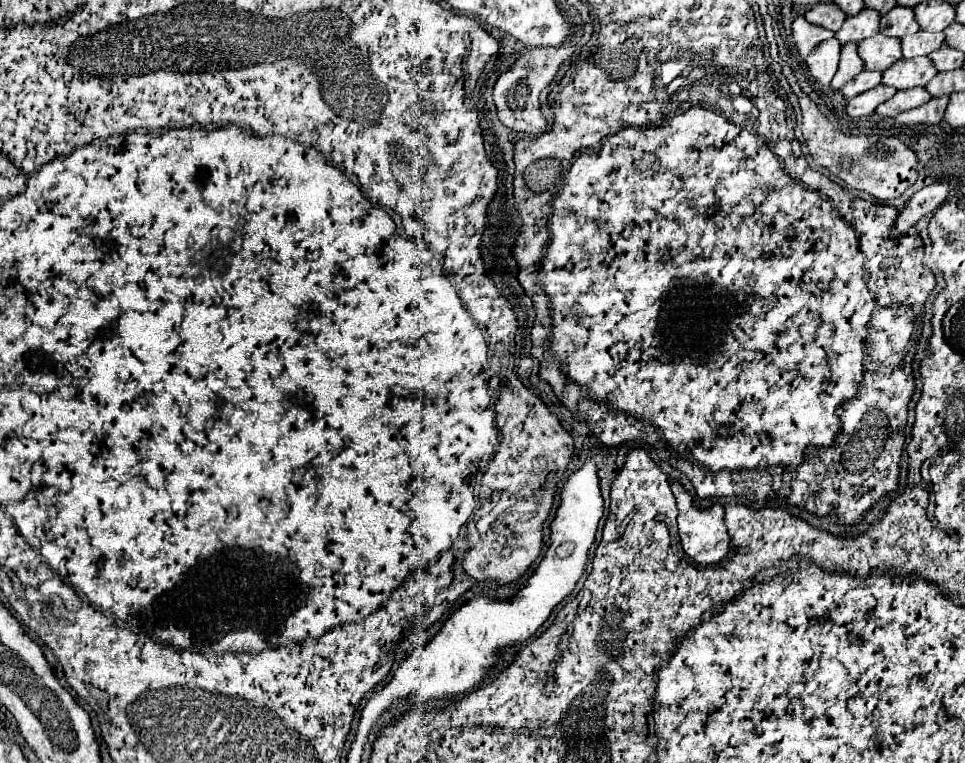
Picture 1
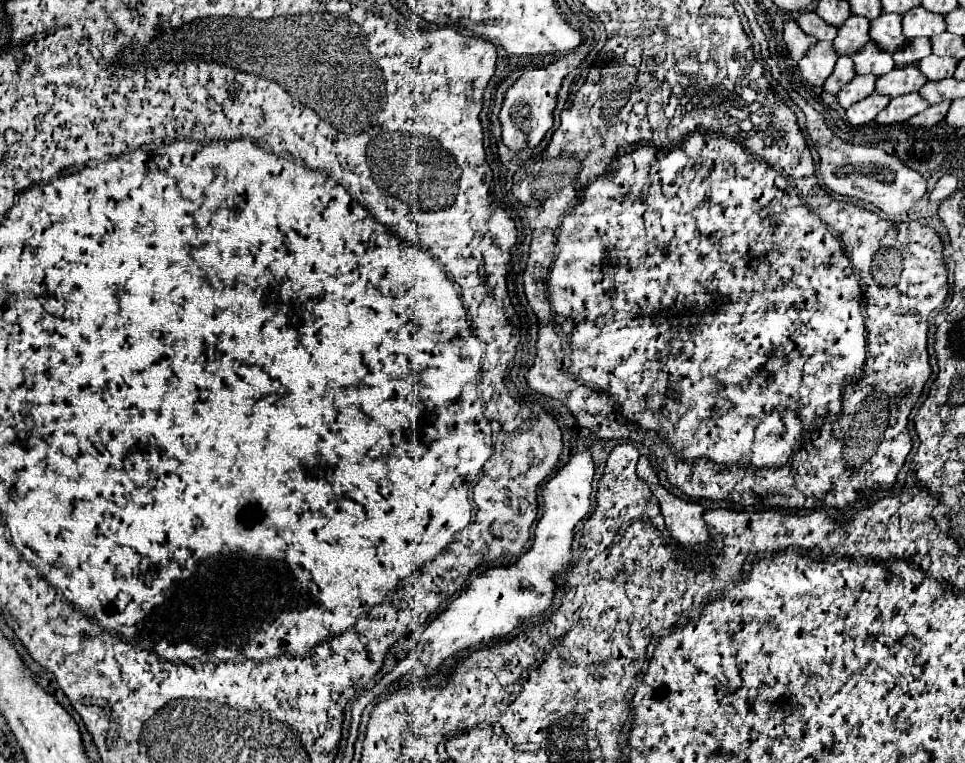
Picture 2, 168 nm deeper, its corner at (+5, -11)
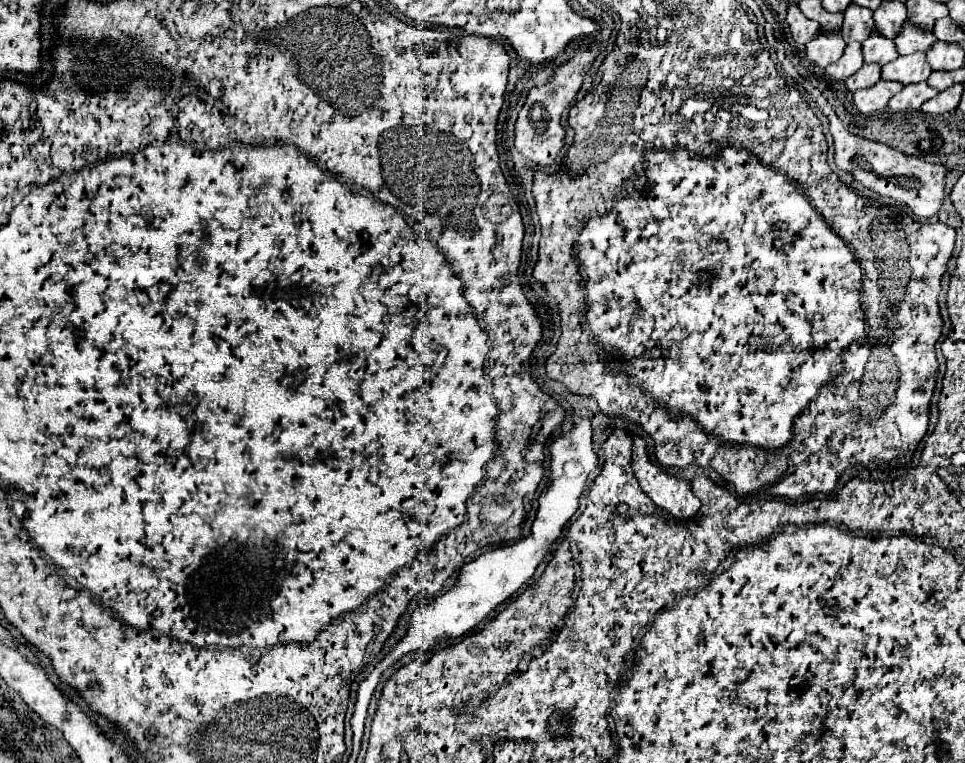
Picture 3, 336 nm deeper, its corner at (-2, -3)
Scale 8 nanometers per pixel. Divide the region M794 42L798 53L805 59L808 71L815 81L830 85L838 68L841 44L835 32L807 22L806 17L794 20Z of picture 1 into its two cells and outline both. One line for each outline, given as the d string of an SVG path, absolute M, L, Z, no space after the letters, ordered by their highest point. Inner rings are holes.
M798 16L798 18L794 20L793 40L798 49L798 53L800 53L803 58L808 57L810 52L812 52L820 42L825 42L825 40L829 40L829 38L833 37L835 37L835 32L831 32L831 30L820 26L815 26L815 24L810 24L804 16Z
M836 37L820 42L809 56L804 58L809 74L820 84L830 85L838 68L840 54L841 44Z

